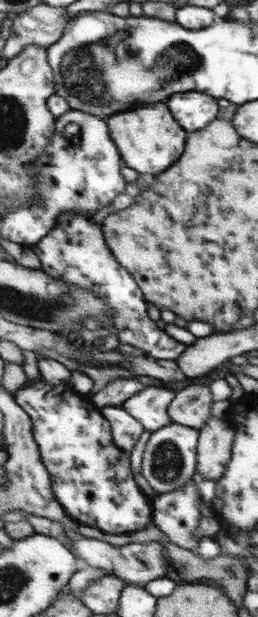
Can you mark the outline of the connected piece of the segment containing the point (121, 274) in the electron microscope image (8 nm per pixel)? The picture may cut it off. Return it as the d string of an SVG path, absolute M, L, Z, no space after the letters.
M65 213L44 240L32 249L42 263L41 269L67 285L80 285L105 298L113 309L113 323L119 330L121 346L155 358L178 360L187 346L160 329L149 314L149 304L135 277L118 261L111 251L101 224L96 224L94 213Z

